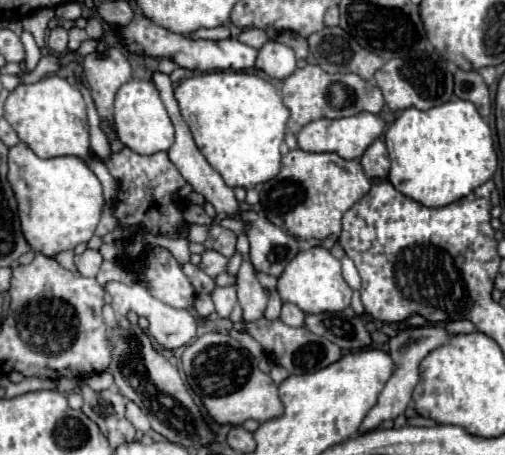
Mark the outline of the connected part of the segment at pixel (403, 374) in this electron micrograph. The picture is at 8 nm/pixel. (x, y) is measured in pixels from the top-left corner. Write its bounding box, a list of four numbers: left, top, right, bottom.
[360,325,450,433]

